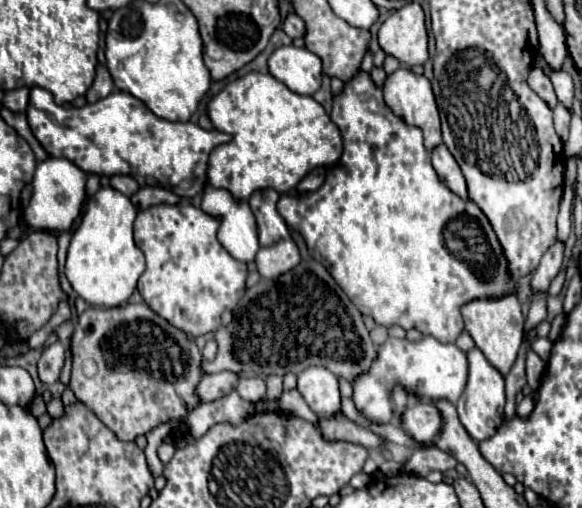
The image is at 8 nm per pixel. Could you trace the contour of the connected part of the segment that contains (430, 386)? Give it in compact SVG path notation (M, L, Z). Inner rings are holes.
M388 337L388 341L378 347L378 359L372 365L370 373L354 383L354 405L368 419L376 423L388 423L392 419L390 393L394 383L402 383L404 389L414 391L422 399L446 399L450 403L456 403L466 387L466 377L468 359L456 345L440 343L434 337L424 337L418 343Z

